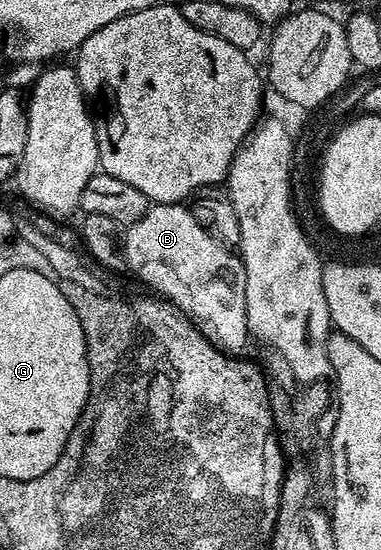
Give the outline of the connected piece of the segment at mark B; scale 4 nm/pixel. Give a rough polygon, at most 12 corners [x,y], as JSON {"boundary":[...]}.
{"boundary":[[185,204],[124,233],[129,272],[162,269],[218,350],[251,340],[241,256]]}

